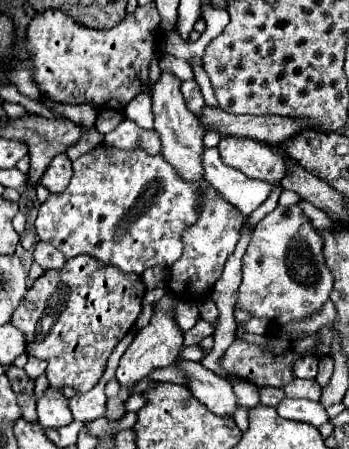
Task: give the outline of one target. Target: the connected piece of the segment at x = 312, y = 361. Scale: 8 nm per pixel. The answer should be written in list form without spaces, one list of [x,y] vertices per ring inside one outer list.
[[[303,356],[295,362],[295,376],[305,380],[315,380],[317,376],[317,364],[319,360],[315,356]]]

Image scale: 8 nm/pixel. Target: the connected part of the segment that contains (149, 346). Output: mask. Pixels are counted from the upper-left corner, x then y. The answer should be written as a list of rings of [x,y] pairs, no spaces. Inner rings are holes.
[[[165,294],[165,296],[155,304],[155,316],[153,316],[153,320],[149,322],[149,326],[145,326],[143,330],[137,332],[133,344],[131,344],[131,346],[125,350],[125,354],[121,356],[119,366],[117,366],[117,372],[115,372],[115,378],[117,378],[117,382],[119,382],[121,390],[119,390],[117,396],[113,396],[113,398],[107,400],[105,418],[107,418],[109,422],[117,422],[117,420],[121,420],[121,418],[125,416],[125,412],[127,412],[127,410],[125,410],[125,402],[127,402],[127,398],[131,396],[131,390],[133,390],[133,386],[135,386],[137,382],[141,382],[141,380],[143,380],[145,376],[149,376],[153,370],[157,370],[157,368],[167,368],[167,366],[171,366],[171,364],[177,360],[177,354],[179,354],[181,348],[183,348],[183,332],[179,330],[177,322],[173,320],[173,304],[175,304],[175,300],[173,300],[169,294]]]

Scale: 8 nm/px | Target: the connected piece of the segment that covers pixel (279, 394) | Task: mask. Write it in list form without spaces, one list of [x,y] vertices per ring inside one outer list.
[[[259,388],[261,394],[261,404],[265,406],[277,406],[279,400],[285,398],[285,392],[279,388]]]

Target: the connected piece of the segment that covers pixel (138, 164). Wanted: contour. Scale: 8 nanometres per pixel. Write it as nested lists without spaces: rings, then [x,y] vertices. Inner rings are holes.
[[[101,144],[73,162],[73,176],[67,190],[59,196],[49,196],[39,206],[35,228],[39,240],[53,244],[65,254],[65,258],[87,254],[103,260],[105,264],[113,264],[123,272],[143,274],[143,270],[151,266],[171,266],[175,260],[179,260],[183,246],[181,232],[187,228],[187,224],[197,220],[195,204],[195,188],[191,188],[191,184],[185,180],[179,180],[163,156],[151,156],[143,150],[121,150]]]

